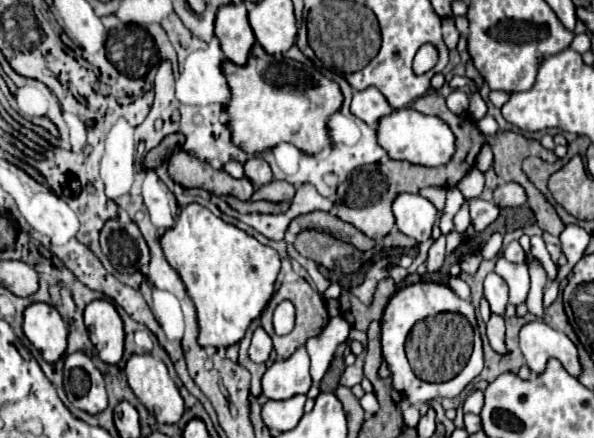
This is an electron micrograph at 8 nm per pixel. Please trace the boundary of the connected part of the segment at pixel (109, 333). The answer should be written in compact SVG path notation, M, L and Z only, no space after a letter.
M98 299L84 309L84 323L90 331L98 357L108 365L118 365L124 353L122 319L112 303Z

